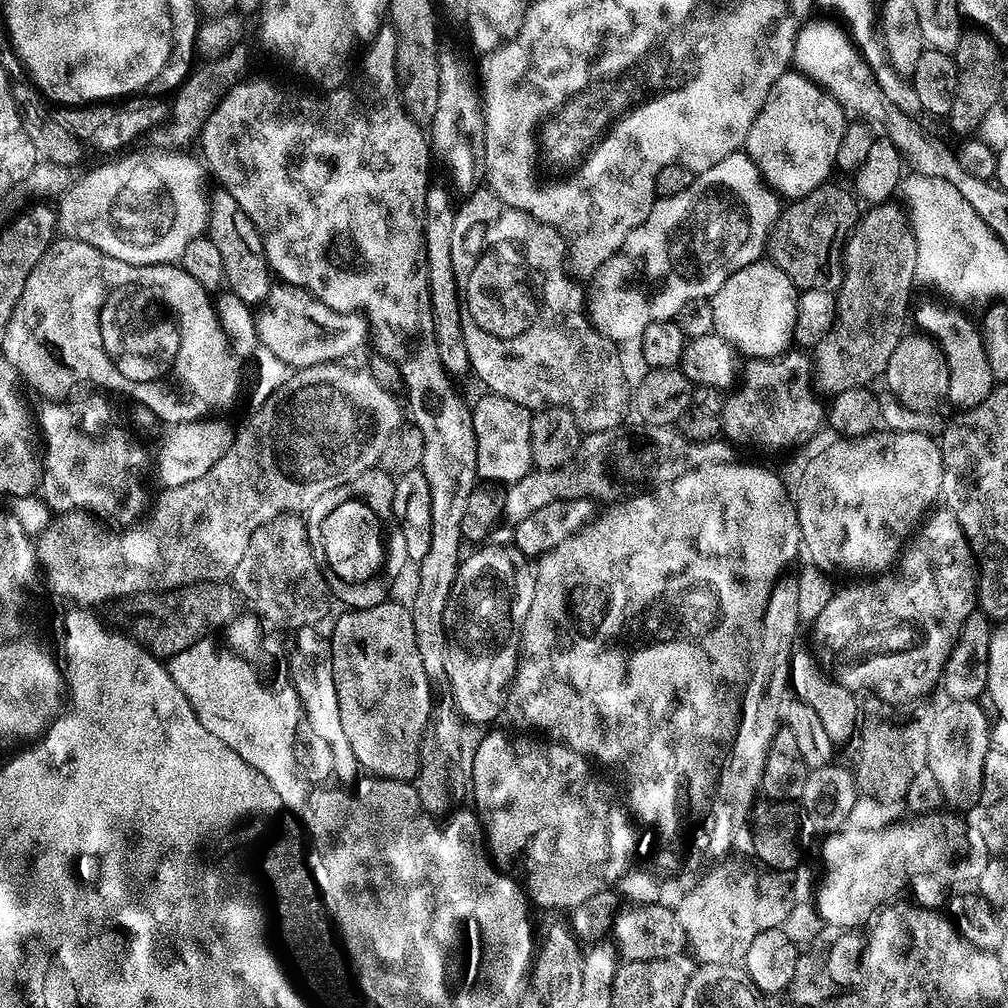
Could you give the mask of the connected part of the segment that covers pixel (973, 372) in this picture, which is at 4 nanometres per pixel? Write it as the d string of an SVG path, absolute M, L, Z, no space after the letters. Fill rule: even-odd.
M928 300L925 304L918 305L916 324L920 328L917 329L924 336L935 341L936 347L940 349L944 358L945 366L948 368L947 403L952 403L953 409L956 410L973 408L993 390L994 377L990 370L990 362L986 358L986 350L980 337L979 327L973 321L971 324L960 313L963 311L959 307L944 304L935 304L934 301ZM947 306L952 308L947 308Z

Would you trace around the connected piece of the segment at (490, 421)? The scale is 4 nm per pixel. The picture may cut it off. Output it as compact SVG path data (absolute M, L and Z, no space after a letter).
M491 394L470 408L472 429L476 435L476 475L481 481L493 480L496 484L507 486L516 484L533 471L532 451L530 450L530 426L533 413L510 398Z

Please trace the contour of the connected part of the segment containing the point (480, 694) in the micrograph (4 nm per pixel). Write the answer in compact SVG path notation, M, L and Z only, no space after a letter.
M480 546L460 561L460 569L450 590L448 605L444 611L444 633L448 636L446 670L444 679L450 682L456 709L469 725L488 724L505 711L508 689L516 676L516 667L522 659L522 641L526 614L530 614L530 602L534 602L536 574L529 557L523 556L515 546L488 548Z

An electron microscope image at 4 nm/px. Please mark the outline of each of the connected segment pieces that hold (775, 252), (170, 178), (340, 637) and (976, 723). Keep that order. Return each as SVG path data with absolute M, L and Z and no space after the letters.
M830 185L815 188L805 196L795 197L789 203L792 205L789 208L787 205L781 211L772 233L768 236L767 259L776 264L778 270L786 274L786 278L790 278L797 290L828 288L835 285L842 275L842 252L838 247L841 239L840 228L848 230L856 223L857 201L851 191L842 192Z
M184 150L132 152L112 158L109 164L92 168L59 197L58 224L65 237L94 246L110 258L131 264L176 264L190 242L203 237L210 228L210 192L204 189L206 168Z
M381 602L378 606L369 608L352 608L347 610L336 620L336 625L332 628L332 677L334 678L334 690L338 694L338 714L342 714L342 734L346 734L346 739L350 741L350 750L354 750L354 758L365 773L376 778L386 780L406 780L411 781L415 777L420 765L420 743L422 734L426 730L426 722L430 718L430 710L434 703L434 684L428 679L426 666L422 666L422 654L418 654L418 642L414 634L414 618L412 609L405 604L388 604Z
M953 700L936 712L936 717L926 724L926 754L930 774L942 786L944 804L952 808L971 809L977 803L982 782L982 762L990 747L990 716L975 700Z

